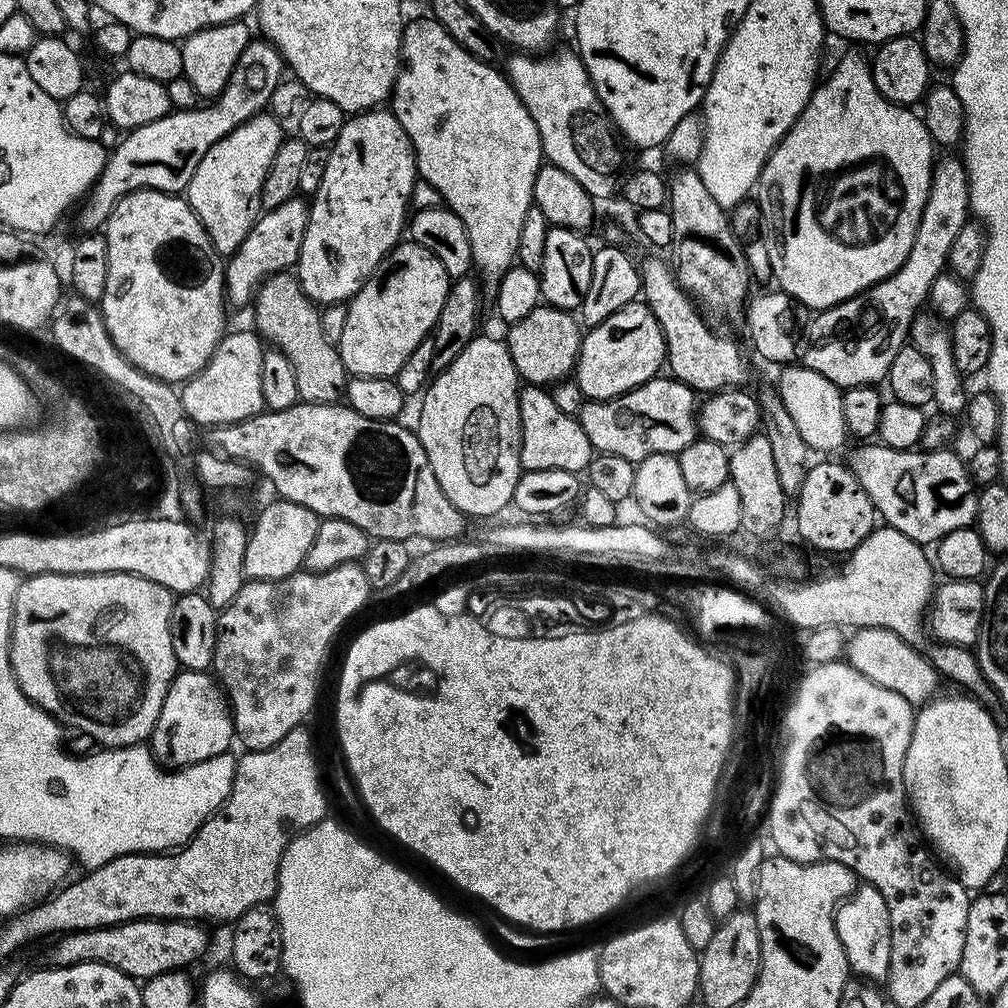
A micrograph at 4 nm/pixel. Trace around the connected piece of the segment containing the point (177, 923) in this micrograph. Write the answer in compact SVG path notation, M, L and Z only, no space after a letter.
M128 920L114 927L65 933L52 948L49 960L55 967L98 961L122 970L137 982L145 982L168 971L188 970L208 948L208 932L195 920Z

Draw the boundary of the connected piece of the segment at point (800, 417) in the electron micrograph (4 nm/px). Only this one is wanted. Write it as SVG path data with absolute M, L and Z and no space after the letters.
M784 366L779 369L778 391L782 402L798 425L809 449L816 452L836 452L849 439L846 418L842 414L842 392L830 378L822 378L814 370L803 366Z

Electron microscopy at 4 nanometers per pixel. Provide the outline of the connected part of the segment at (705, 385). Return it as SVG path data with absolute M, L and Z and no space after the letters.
M652 260L642 268L642 300L653 312L665 338L666 368L675 379L700 394L711 394L729 386L744 386L748 364L744 352L728 336L719 336L702 315L697 303L680 288L671 267Z

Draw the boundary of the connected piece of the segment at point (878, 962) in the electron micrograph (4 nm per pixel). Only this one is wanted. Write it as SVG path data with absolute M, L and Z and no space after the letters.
M861 883L836 909L836 929L838 940L842 942L848 959L849 969L861 980L867 980L877 986L883 985L890 974L892 927L890 906L886 906L882 890L878 890L873 884Z

